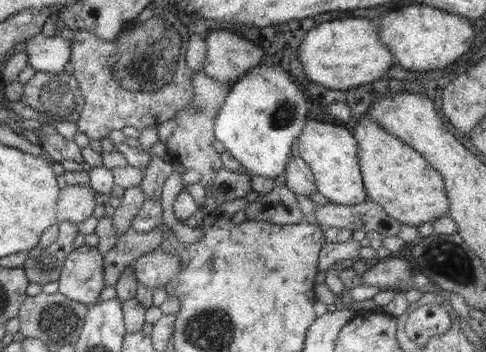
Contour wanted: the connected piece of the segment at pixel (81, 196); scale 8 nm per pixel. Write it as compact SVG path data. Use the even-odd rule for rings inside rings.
M88 184L67 185L62 188L58 197L58 224L66 221L80 224L92 216L97 204L95 195L95 190Z

